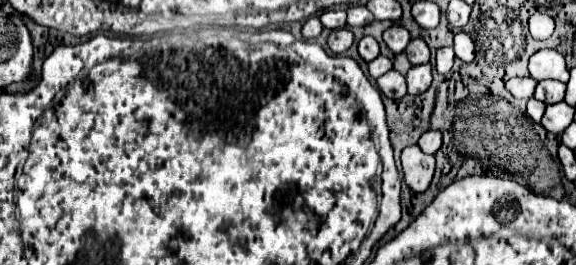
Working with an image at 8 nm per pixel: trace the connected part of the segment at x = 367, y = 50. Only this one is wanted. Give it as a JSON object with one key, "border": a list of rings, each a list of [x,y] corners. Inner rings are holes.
{"border":[[[363,37],[359,41],[359,55],[369,63],[379,55],[379,43],[375,41],[375,37]]]}

